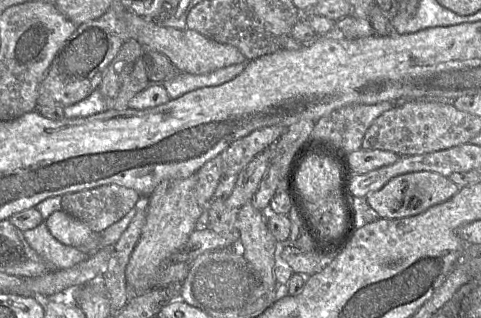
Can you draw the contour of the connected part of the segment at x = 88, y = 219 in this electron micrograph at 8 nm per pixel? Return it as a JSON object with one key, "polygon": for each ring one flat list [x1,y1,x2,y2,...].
{"polygon":[[108,184,63,195,61,210,99,234,123,218,139,199,134,189]]}

